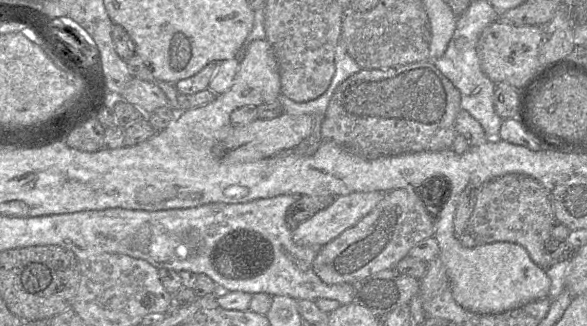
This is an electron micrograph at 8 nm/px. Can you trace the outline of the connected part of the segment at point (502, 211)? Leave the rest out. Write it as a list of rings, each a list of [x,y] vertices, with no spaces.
[[[509,173],[487,182],[478,190],[475,206],[468,220],[467,233],[477,244],[516,243],[525,248],[536,265],[546,269],[555,264],[545,252],[545,244],[551,238],[553,221],[551,191],[532,177]]]

